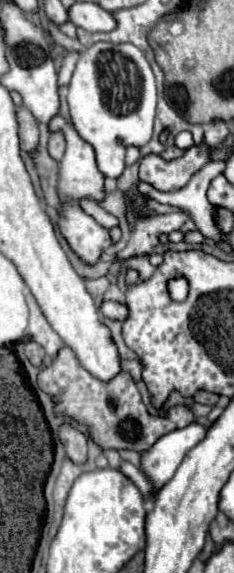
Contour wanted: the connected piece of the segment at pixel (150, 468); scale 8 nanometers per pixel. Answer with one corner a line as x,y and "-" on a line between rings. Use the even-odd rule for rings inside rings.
193,422
181,430
165,434
163,438
159,438
159,442
155,442
155,446
147,454
141,454
143,472
153,482
155,490
159,490
167,480
171,480
171,476
179,468
181,446
195,446
203,436
205,428

